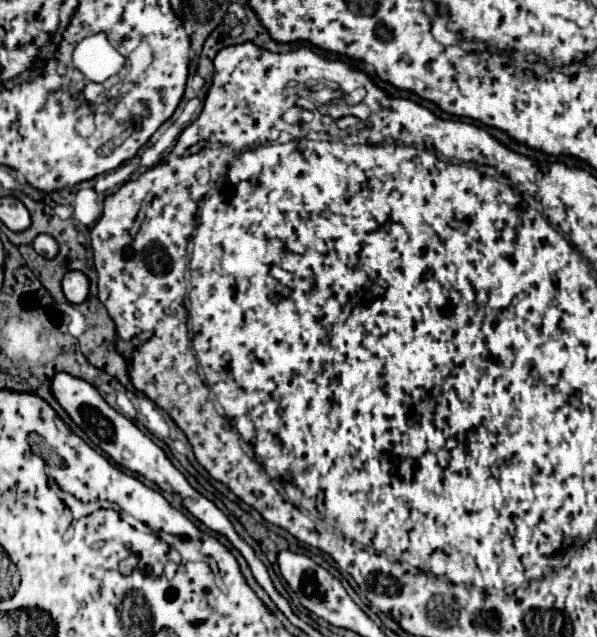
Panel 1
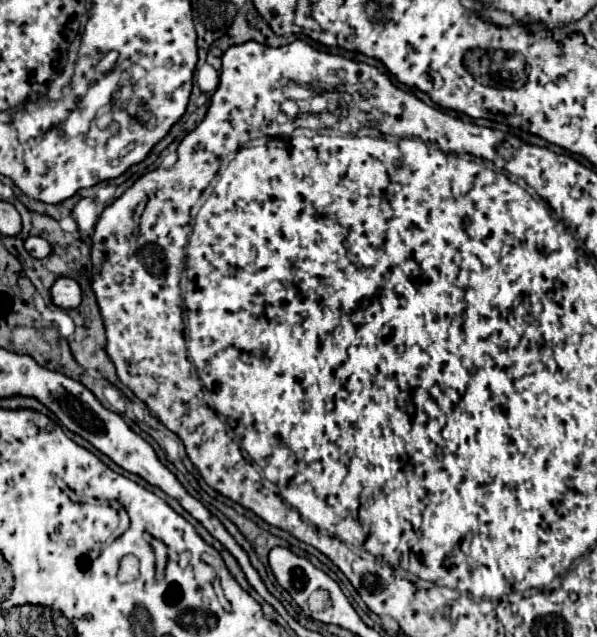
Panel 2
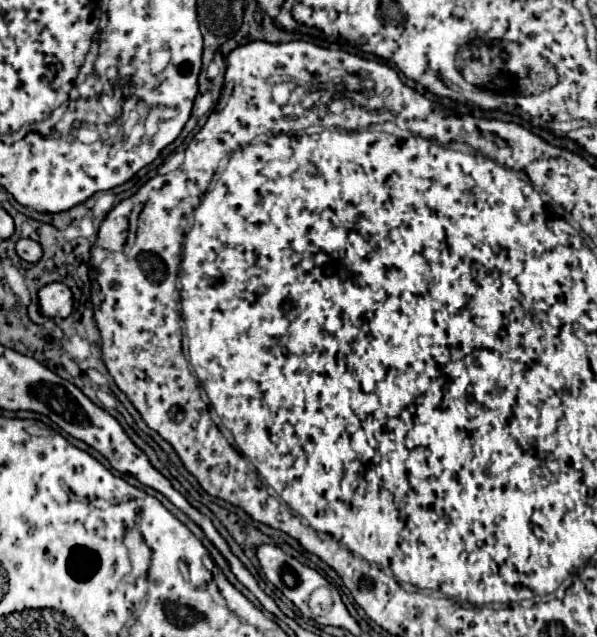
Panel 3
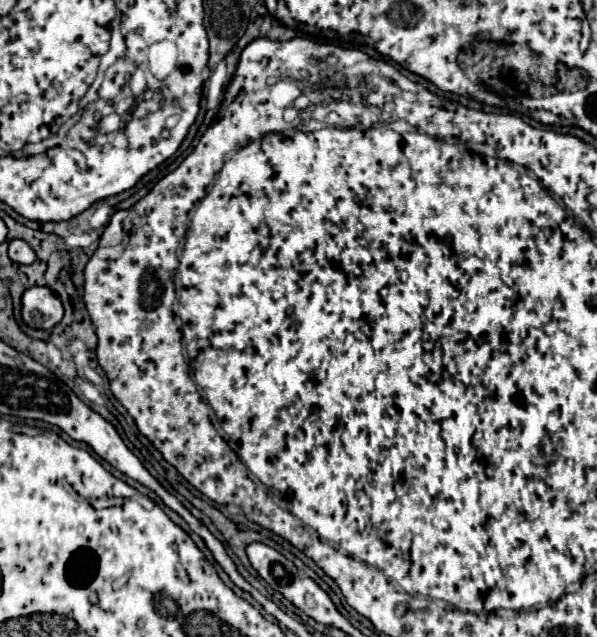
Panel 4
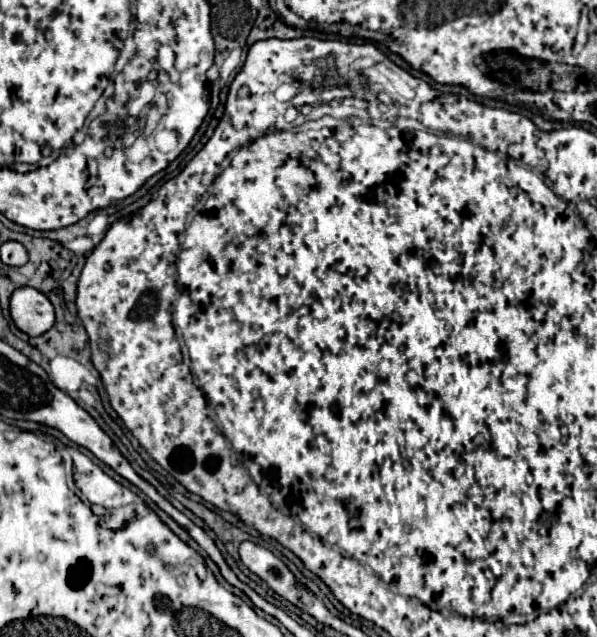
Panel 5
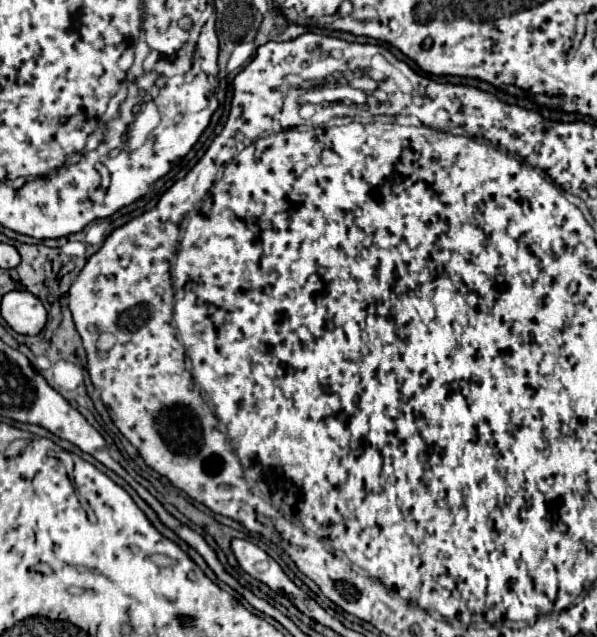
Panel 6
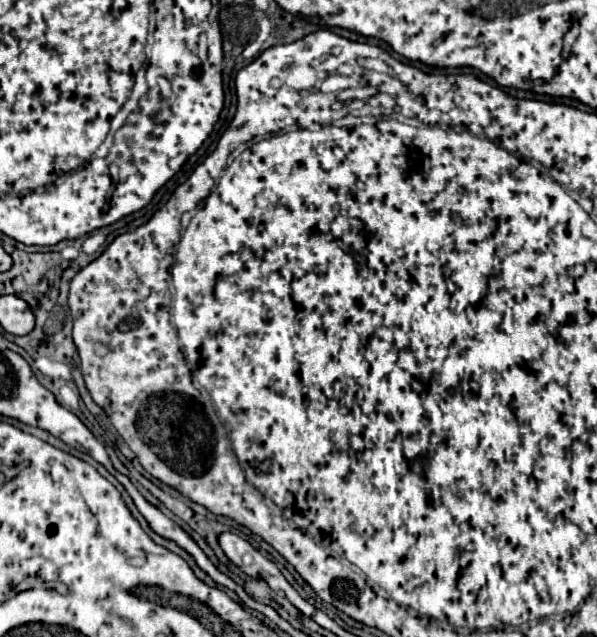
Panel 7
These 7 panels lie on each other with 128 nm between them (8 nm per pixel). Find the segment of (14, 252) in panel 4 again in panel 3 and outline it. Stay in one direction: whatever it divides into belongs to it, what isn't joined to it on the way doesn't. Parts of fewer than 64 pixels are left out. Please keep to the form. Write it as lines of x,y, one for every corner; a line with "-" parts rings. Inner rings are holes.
20,238
16,242
16,254
26,262
38,262
42,256
42,248
38,242
34,242
30,238

